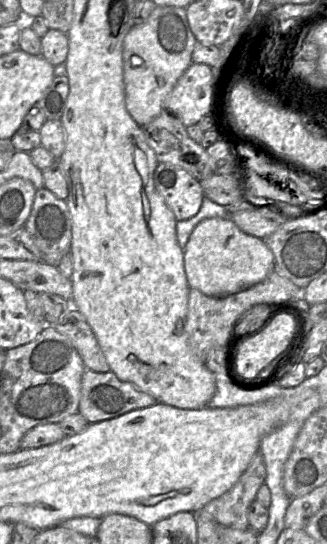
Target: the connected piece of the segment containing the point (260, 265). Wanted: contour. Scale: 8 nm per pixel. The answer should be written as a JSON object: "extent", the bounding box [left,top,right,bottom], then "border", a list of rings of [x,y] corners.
{"extent":[184,218,275,297],"border":[[[208,218],[189,238],[184,269],[190,288],[206,296],[225,297],[265,280],[275,269],[275,257],[265,240],[246,234],[231,219]]]}

